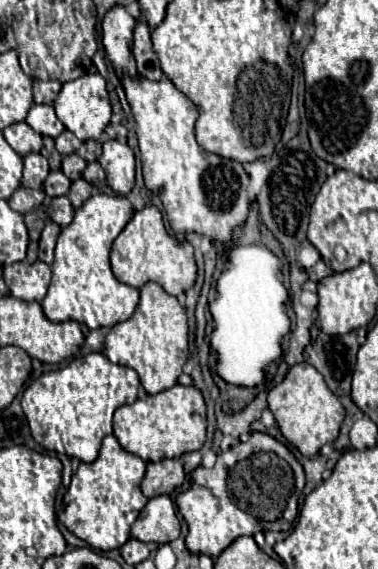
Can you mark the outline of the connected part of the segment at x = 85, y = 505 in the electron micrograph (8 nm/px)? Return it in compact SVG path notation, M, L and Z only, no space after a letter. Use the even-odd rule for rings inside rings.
M105 436L97 460L91 464L81 462L79 470L73 474L71 486L63 498L65 508L63 514L59 514L59 522L95 550L107 552L121 548L129 540L131 524L147 504L147 498L139 490L143 476L145 462L125 452L115 436Z

